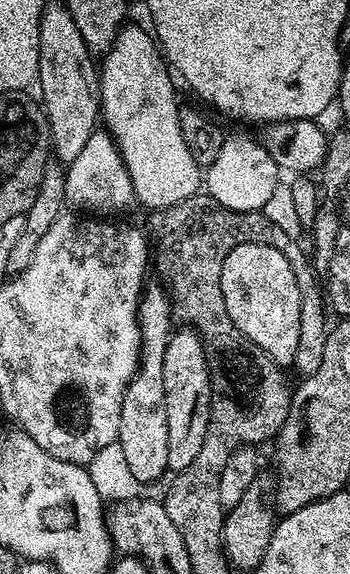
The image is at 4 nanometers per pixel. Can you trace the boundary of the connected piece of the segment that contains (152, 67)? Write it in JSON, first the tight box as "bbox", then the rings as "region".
{"bbox":[98,26,202,213],"region":[[[121,26],[120,31],[116,34],[114,45],[108,50],[108,54],[103,56],[102,62],[98,67],[100,73],[100,114],[103,126],[108,134],[116,140],[116,147],[120,151],[122,161],[130,173],[130,181],[134,185],[134,193],[136,194],[136,203],[139,206],[149,207],[149,212],[155,213],[165,211],[167,207],[178,205],[182,201],[189,199],[190,196],[197,194],[202,187],[202,169],[198,165],[198,161],[194,161],[194,157],[190,157],[190,149],[186,149],[186,140],[182,137],[182,125],[180,124],[181,104],[179,102],[176,103],[176,87],[172,84],[174,75],[161,52],[159,42],[154,38],[151,30],[145,29],[143,31],[140,27],[128,26]]]}

